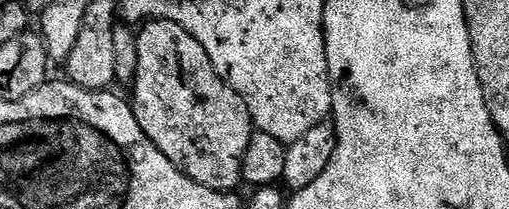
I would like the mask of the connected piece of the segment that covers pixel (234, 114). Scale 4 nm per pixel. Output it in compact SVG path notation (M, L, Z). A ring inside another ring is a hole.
M158 17L148 20L136 34L138 72L131 86L131 102L139 129L191 181L212 191L236 192L243 183L241 162L255 130L247 101L221 80L207 49L181 23Z

